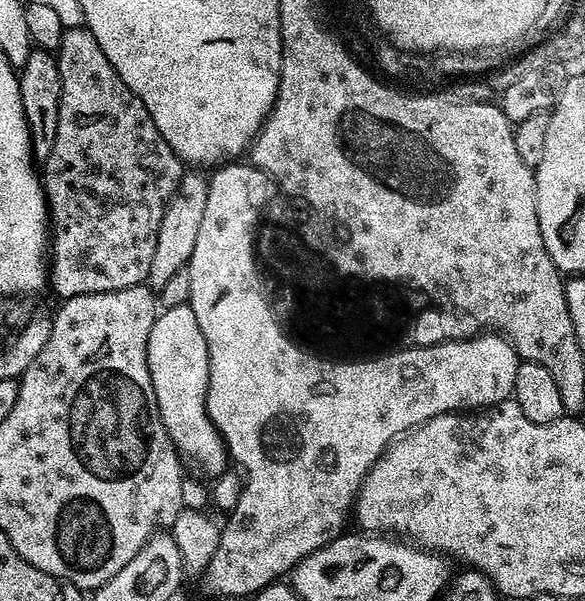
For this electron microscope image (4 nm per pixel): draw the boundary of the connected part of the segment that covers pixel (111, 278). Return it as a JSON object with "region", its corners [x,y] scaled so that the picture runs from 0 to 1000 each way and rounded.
{"region":[[[144,42],[121,43],[104,52],[104,72],[94,87],[97,111],[101,113],[101,133],[104,135],[104,165],[101,166],[101,220],[94,220],[94,246],[87,246],[87,260],[80,260],[74,266],[77,276],[77,290],[74,283],[74,308],[77,313],[77,341],[84,346],[84,388],[87,391],[80,404],[80,469],[91,483],[99,489],[99,498],[109,499],[121,493],[142,493],[144,489],[168,489],[169,486],[197,486],[210,479],[224,479],[226,476],[239,476],[250,468],[258,453],[258,433],[265,426],[265,399],[272,396],[272,373],[279,373],[279,353],[285,346],[285,339],[303,321],[303,308],[309,304],[309,291],[313,288],[313,271],[304,263],[303,255],[292,246],[292,240],[285,240],[285,233],[279,233],[279,226],[272,220],[272,213],[265,213],[265,200],[258,200],[258,193],[251,186],[251,180],[244,173],[244,166],[238,166],[238,160],[231,160],[231,153],[224,153],[224,146],[217,146],[217,140],[210,140],[210,133],[203,133],[203,120],[197,120],[197,113],[190,113],[190,100],[183,100],[183,93],[176,93],[176,80],[169,80],[169,67],[162,67],[162,60],[156,60],[156,53],[145,48]]]}

